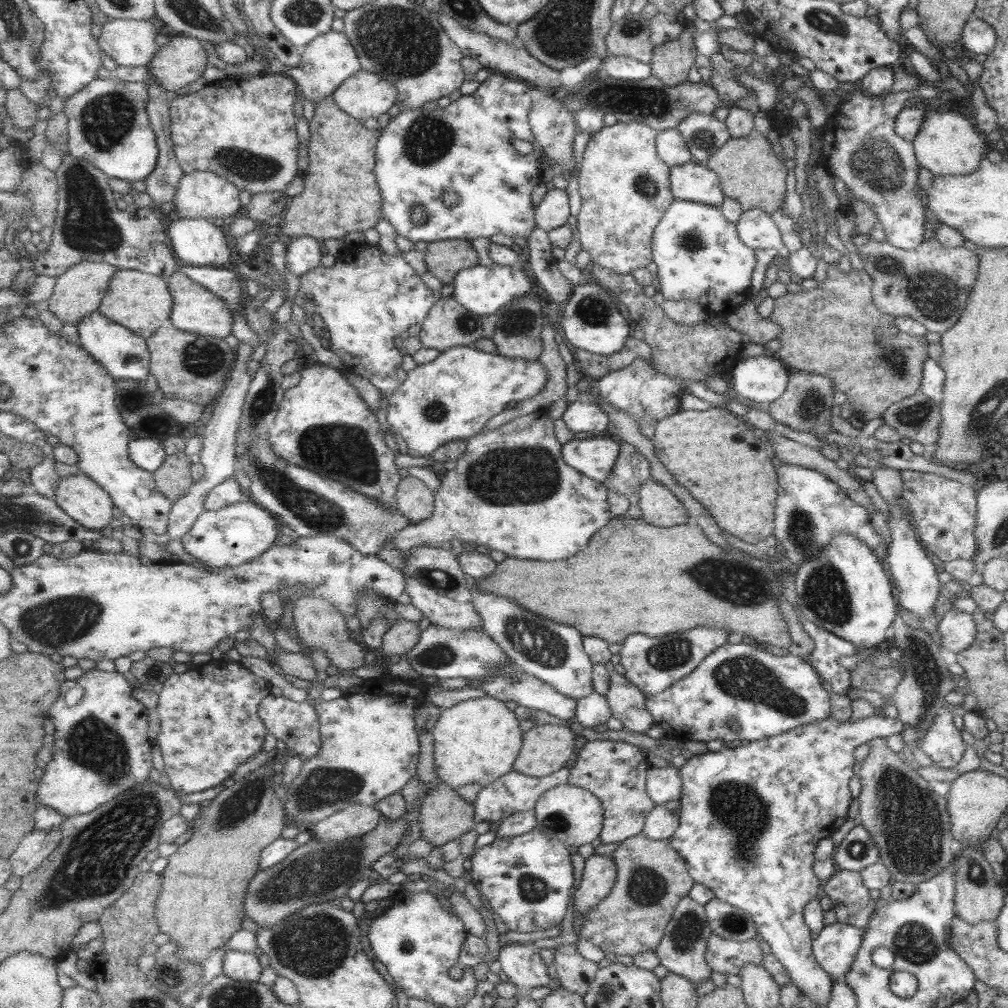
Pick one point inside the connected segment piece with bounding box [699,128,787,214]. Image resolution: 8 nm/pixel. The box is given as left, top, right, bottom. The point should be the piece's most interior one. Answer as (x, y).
(749, 172)

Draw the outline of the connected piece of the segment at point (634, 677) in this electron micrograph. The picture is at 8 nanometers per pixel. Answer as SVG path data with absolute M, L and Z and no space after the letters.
M691 628L681 633L670 633L665 636L651 637L643 634L632 634L622 643L619 652L620 662L626 669L625 676L645 694L656 695L673 687L679 680L683 680L695 670L707 655L723 646L727 642L729 630L723 628Z

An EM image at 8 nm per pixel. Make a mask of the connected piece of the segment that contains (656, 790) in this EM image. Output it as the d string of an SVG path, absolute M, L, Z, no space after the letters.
M651 767L648 772L648 793L658 805L669 800L679 800L683 782L681 771L676 767Z

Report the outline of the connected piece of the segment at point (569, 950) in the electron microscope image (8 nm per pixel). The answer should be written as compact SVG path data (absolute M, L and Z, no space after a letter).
M557 946L552 971L560 980L560 986L585 996L600 971L598 962L587 960L576 946Z

